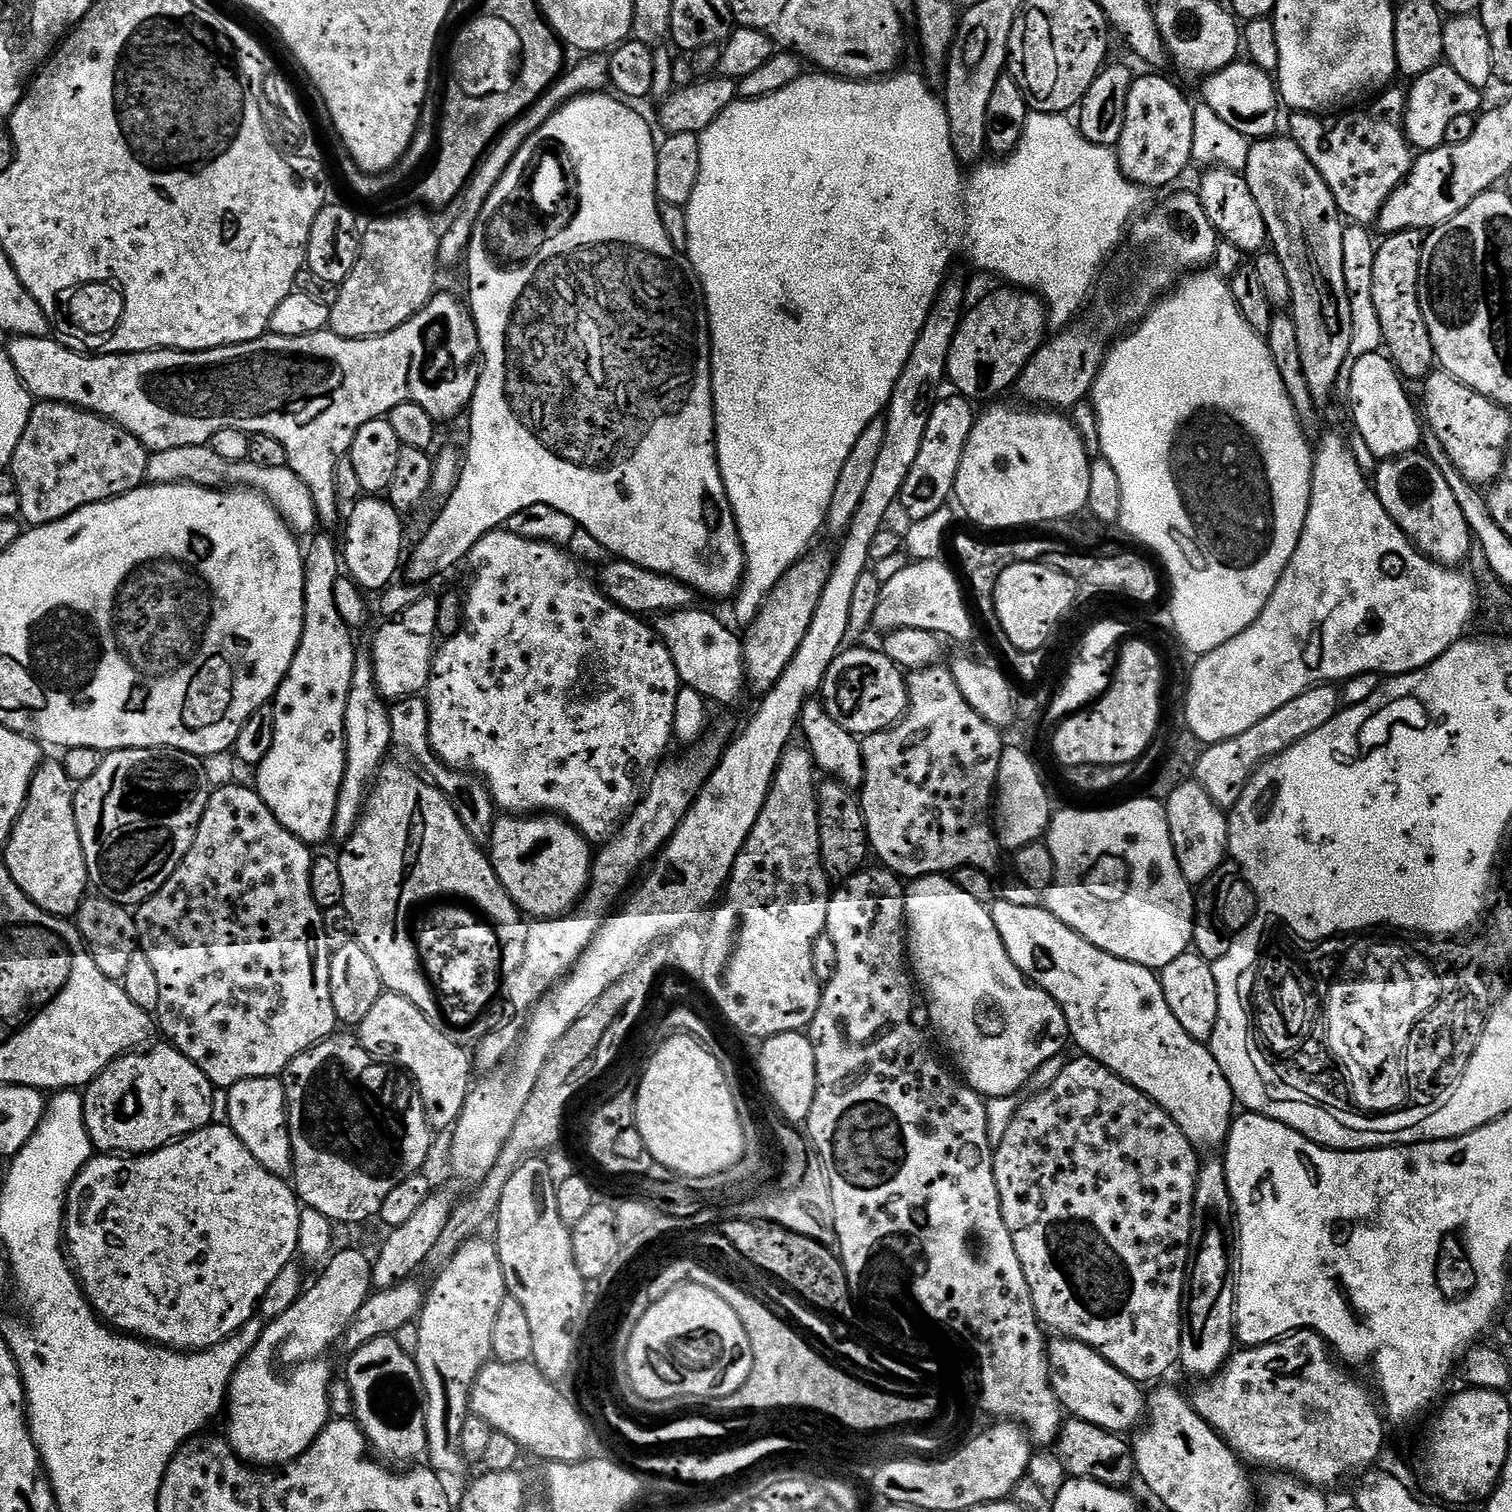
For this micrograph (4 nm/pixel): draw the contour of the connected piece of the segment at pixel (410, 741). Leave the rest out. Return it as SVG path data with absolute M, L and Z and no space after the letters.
M416 695L407 696L404 700L397 700L389 707L388 717L390 718L390 734L393 745L397 749L400 747L402 751L409 752L416 759L415 767L451 800L452 809L458 814L462 826L466 826L470 838L474 838L474 842L478 845L491 845L492 831L498 819L496 802L492 798L492 793L479 779L449 768L433 752L432 743L428 737L427 699L423 695Z

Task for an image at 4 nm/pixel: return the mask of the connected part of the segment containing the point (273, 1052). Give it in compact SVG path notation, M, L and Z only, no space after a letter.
M233 782L213 791L202 814L202 822L198 826L194 842L166 886L162 886L158 894L154 894L135 909L139 951L150 958L150 966L154 966L154 974L158 977L160 1001L155 1015L158 1017L159 1031L165 1032L168 1035L167 1043L186 1058L190 1058L190 1062L194 1062L194 1066L198 1066L198 1070L202 1070L202 1074L206 1074L206 1078L217 1089L227 1090L250 1078L279 1077L287 1072L294 1058L315 1048L337 1031L334 1002L330 1002L330 962L333 949L328 948L324 916L312 897L312 852L309 845L290 834L281 826L278 818L270 814L266 802L262 802L255 787L243 788L239 782Z

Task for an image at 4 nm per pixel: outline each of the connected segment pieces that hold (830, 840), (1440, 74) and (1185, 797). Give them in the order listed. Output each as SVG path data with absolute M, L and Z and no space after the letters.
M825 779L818 788L818 822L820 823L820 857L824 863L824 872L829 881L846 882L865 867L864 859L870 856L868 831L866 831L864 812L860 809L857 793L835 779Z
M1447 63L1437 64L1426 74L1415 77L1411 84L1412 88L1407 89L1408 106L1404 111L1404 132L1408 135L1409 144L1420 152L1429 152L1431 148L1438 148L1445 143L1455 120L1460 120L1463 116L1475 117L1481 111L1481 89L1470 86L1470 82L1454 74Z
M1189 782L1178 786L1174 794L1164 804L1170 826L1170 838L1174 842L1174 854L1178 858L1178 866L1189 884L1204 884L1220 867L1228 855L1228 816L1225 809L1220 808L1206 794L1206 790L1198 782Z

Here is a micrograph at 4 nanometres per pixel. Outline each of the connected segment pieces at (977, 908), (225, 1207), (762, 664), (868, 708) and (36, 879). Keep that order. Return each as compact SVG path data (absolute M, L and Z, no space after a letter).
M947 875L922 876L913 879L907 885L904 893L904 919L906 921L906 955L910 961L910 971L914 977L915 983L924 987L924 992L928 995L928 1016L932 1019L932 1028L938 1035L944 1039L946 1047L952 1051L952 1056L956 1059L956 1064L960 1067L959 1075L969 1088L973 1088L979 1096L987 1098L989 1101L1000 1100L1003 1096L1012 1096L1019 1088L1024 1088L1028 1084L1028 1079L1035 1077L1039 1073L1040 1067L1046 1062L1057 1059L1064 1048L1064 1043L1069 1043L1068 1020L1062 1014L1058 1002L1050 998L1040 988L1033 986L1027 976L1014 966L1010 954L1006 954L1006 946L994 926L994 918L991 911L978 898L970 898L966 890L962 890L956 884L955 879Z
M216 1127L201 1128L199 1132L185 1136L175 1144L167 1144L157 1152L140 1154L135 1158L125 1158L120 1154L97 1155L89 1160L84 1171L76 1177L68 1193L66 1248L88 1303L95 1308L101 1321L113 1329L173 1350L207 1350L243 1330L257 1315L261 1300L270 1286L274 1286L278 1274L282 1274L282 1270L286 1270L286 1266L297 1259L300 1246L298 1228L302 1205L295 1191L289 1185L287 1188L284 1185L287 1183L281 1177L270 1174L270 1170L266 1170L266 1166L262 1166L262 1162L258 1162L258 1158L254 1158L246 1146L242 1146L231 1128Z
M820 548L809 551L796 561L796 565L770 590L758 618L747 625L743 633L744 662L746 680L757 688L760 694L769 692L782 678L786 666L794 658L798 646L802 646L802 638L806 638L806 630L810 630L810 622L814 618L814 610L818 610L818 598L822 598L822 590L826 590L826 582L832 573L833 553Z
M852 648L841 651L826 670L822 703L830 718L857 738L884 732L900 723L908 711L908 681L905 673L883 651Z
M45 759L40 769L36 771L31 787L28 788L28 798L24 803L20 821L17 822L8 844L2 850L2 862L10 870L10 878L18 882L18 890L22 890L22 894L26 894L30 902L37 904L41 913L49 917L75 917L79 913L80 905L86 899L84 891L89 891L90 888L86 858L82 854L82 842L78 834L78 822L74 818L75 801L76 788L67 776L63 763L59 759Z

